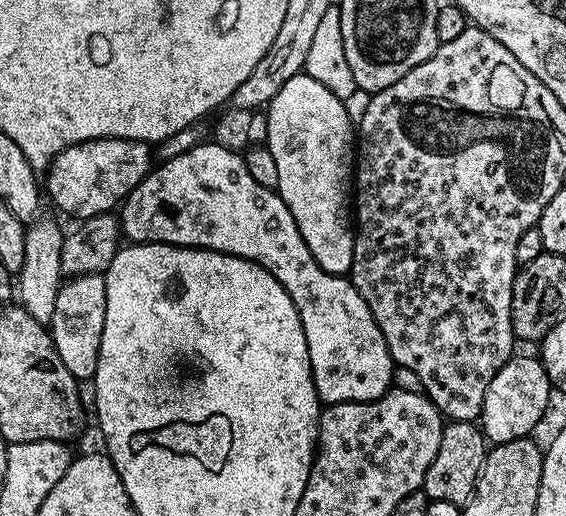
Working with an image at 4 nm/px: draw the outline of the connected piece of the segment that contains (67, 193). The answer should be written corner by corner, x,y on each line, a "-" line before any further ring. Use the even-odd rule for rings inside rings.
94,138
82,144
73,144
65,148
45,171
45,194
51,197
51,202
59,210
72,214
75,220
92,218
98,214
105,214
114,211
122,203
123,199
130,194
146,174
153,169
153,150
148,143
138,142
132,138

